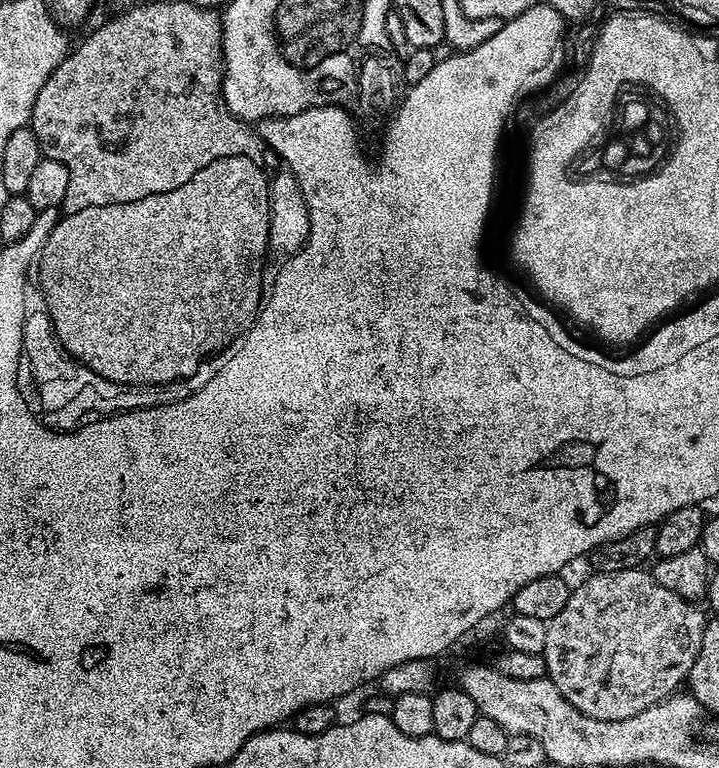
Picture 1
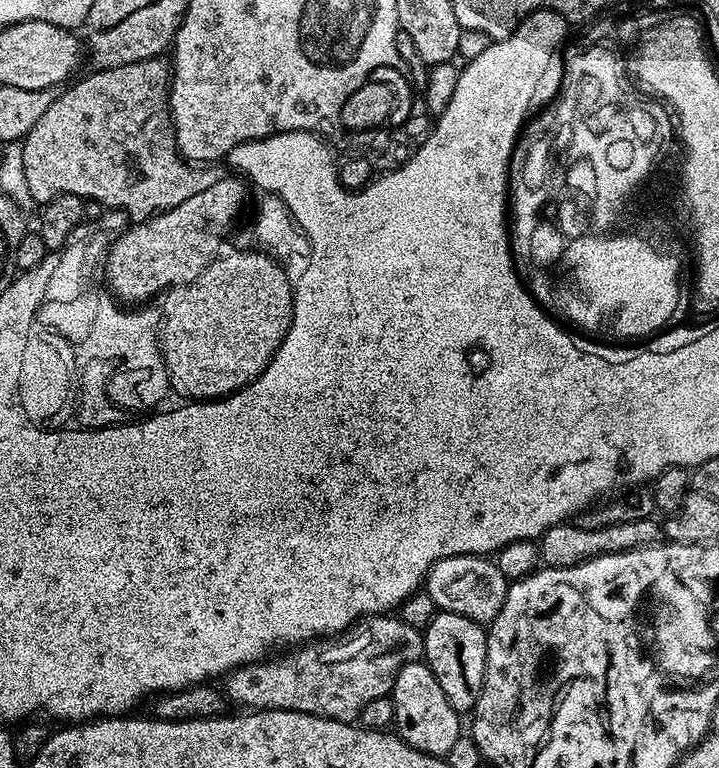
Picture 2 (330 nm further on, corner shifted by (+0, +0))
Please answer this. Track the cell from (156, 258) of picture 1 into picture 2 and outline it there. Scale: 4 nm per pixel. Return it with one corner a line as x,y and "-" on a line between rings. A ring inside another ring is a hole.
225,175
224,179
214,182
210,190
202,190
202,194
194,194
194,198
186,198
182,206
174,206
170,210
160,212
156,216
149,216
148,219
125,228
107,249
106,263
102,268
107,287
117,301
128,306
143,305
151,301
148,299
158,295
160,291
163,293
173,286
183,285
192,279
197,270
212,263
214,257
221,251
220,239
231,230
232,223
239,218
240,211
244,208
244,199
247,198
248,192
244,189
243,183
245,184
245,181
235,175

